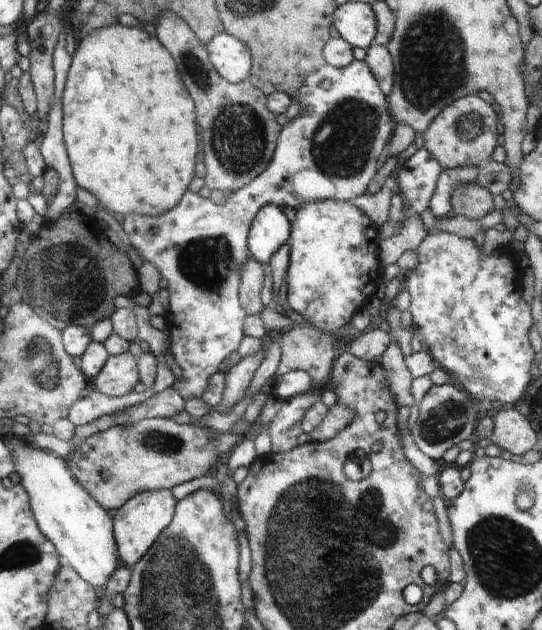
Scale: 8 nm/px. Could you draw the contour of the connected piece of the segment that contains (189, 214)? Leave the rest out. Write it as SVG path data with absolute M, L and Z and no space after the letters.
M355 59L342 69L322 65L316 72L310 73L305 84L296 92L294 98L300 103L302 111L282 129L277 152L269 167L248 185L229 194L226 203L217 205L210 198L190 191L185 193L176 207L162 215L132 213L121 218L121 226L130 243L138 249L140 257L152 263L168 283L169 303L164 315L170 331L171 353L182 369L182 379L175 380L172 386L184 400L203 399L210 377L218 372L222 363L246 337L246 318L250 315L246 315L241 305L241 268L251 257L248 233L252 231L257 213L266 205L276 205L280 211L287 207L297 210L304 203L328 200L349 202L366 193L376 173L376 161L392 127L386 97L379 85L373 70L364 60Z

